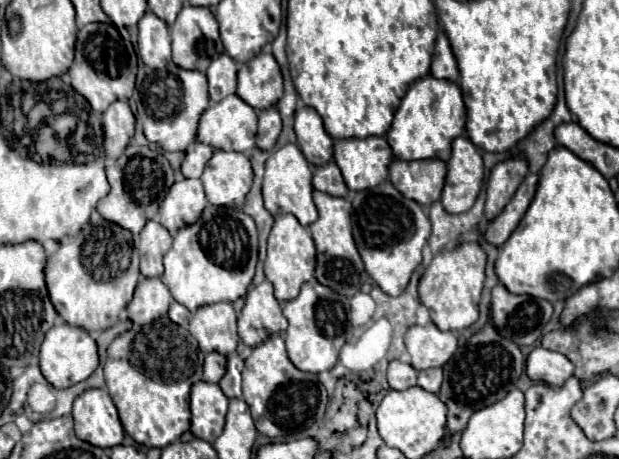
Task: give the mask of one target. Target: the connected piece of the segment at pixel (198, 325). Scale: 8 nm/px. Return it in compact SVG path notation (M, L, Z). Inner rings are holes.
M230 302L202 306L190 320L190 334L194 334L202 352L230 354L238 346L236 312Z

